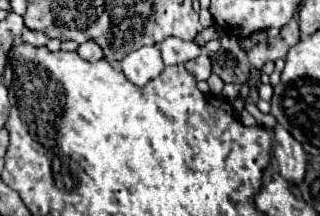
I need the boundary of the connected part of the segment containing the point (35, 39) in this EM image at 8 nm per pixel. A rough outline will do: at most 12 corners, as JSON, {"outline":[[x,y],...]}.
{"outline":[[25,29],[19,41],[45,47],[49,39],[39,31]]}

